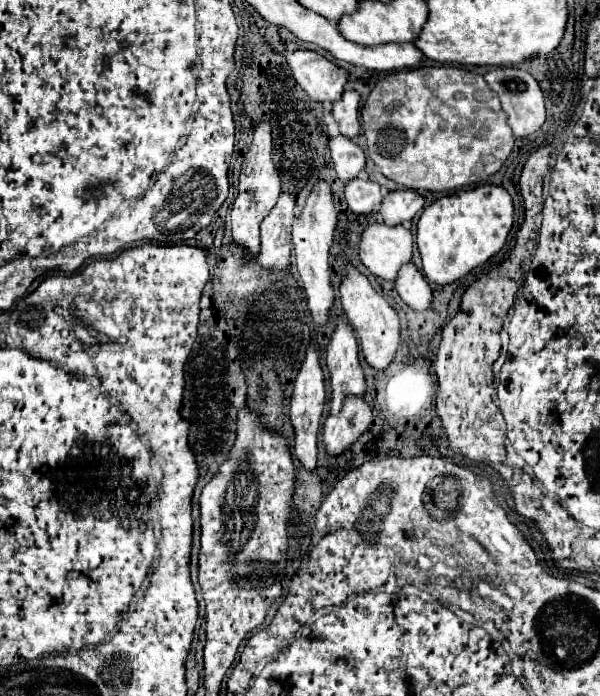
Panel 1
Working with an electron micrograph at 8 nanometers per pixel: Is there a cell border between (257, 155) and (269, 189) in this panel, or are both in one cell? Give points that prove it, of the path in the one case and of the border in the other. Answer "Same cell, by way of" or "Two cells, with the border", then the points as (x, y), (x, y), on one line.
Same cell, by way of (264, 172)

